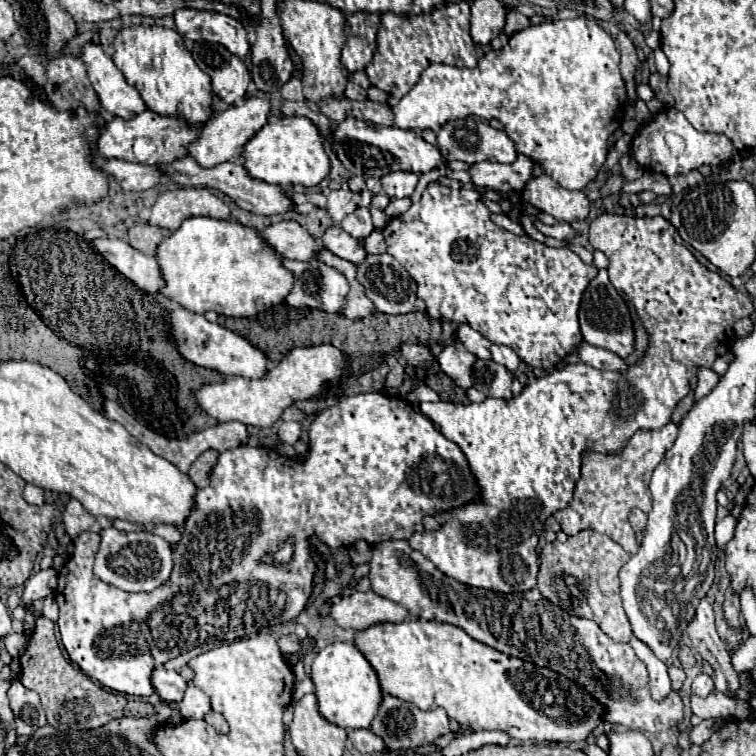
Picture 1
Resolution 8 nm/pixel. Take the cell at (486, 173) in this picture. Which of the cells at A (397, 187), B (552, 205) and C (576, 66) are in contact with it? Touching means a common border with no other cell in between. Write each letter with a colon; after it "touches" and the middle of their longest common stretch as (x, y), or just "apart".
A: apart
B: touches (525, 184)
C: touches (527, 157)

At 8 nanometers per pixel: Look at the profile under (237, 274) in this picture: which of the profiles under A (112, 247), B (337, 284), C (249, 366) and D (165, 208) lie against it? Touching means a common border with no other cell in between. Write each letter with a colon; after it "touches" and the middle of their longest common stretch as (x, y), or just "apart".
A: touches (159, 273)
B: touches (292, 278)
C: touches (191, 311)
D: touches (200, 215)

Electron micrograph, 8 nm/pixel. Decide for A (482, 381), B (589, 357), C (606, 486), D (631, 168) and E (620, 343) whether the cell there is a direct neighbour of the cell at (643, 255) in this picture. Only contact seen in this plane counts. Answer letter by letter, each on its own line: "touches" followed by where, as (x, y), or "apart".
A: touches (499, 397)
B: touches (604, 369)
C: touches (606, 454)
D: apart
E: touches (615, 288)

